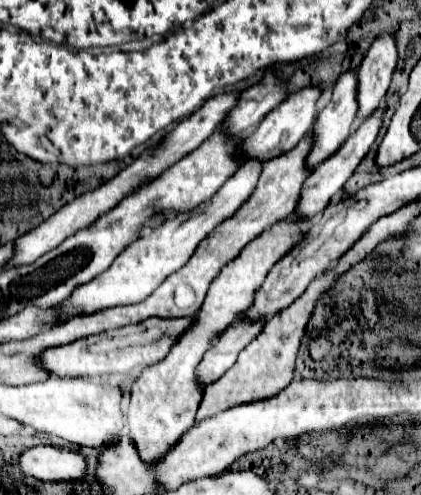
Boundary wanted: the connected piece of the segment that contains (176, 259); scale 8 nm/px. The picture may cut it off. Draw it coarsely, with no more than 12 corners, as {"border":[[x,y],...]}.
{"border":[[246,159],[60,303],[72,319],[146,299],[256,189]]}

